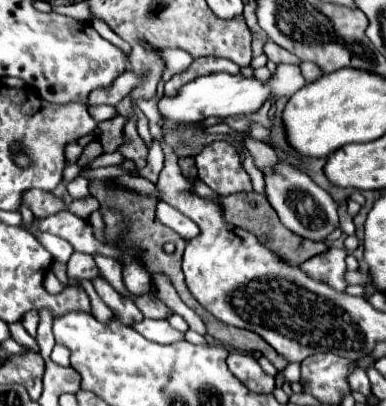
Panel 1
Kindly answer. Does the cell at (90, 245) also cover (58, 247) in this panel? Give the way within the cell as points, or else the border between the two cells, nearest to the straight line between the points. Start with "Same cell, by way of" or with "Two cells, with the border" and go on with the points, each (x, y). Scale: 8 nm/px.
Two cells, with the border (34, 222), (42, 232), (47, 232), (67, 240), (74, 247), (75, 251)

